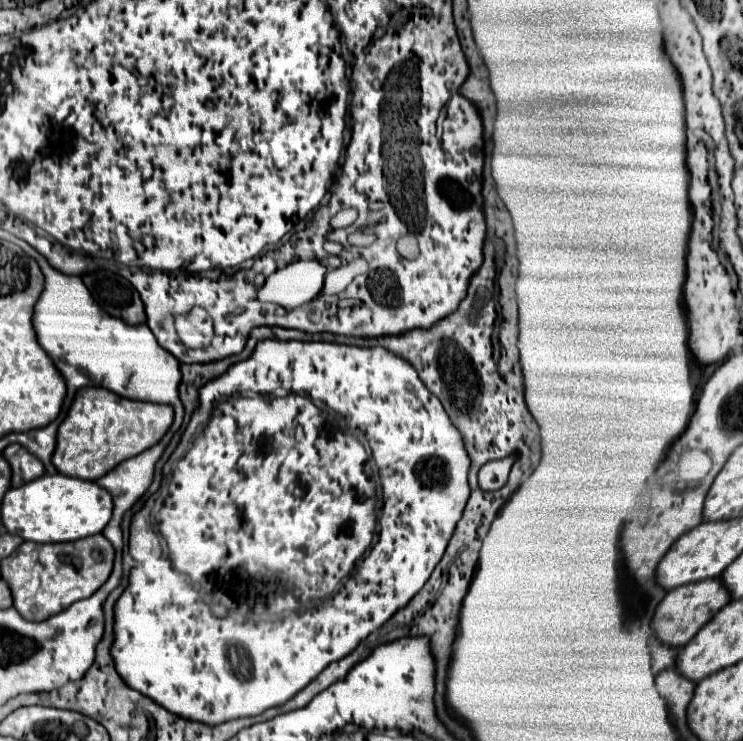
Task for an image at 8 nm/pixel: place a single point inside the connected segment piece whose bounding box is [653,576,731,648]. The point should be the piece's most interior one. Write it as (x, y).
(685, 609)

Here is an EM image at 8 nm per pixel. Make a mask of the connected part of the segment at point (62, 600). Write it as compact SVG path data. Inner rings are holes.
M103 534L89 536L75 544L35 544L23 542L19 550L1 560L1 578L7 580L17 612L27 620L45 620L61 610L69 608L71 602L89 598L99 590L113 568L115 550Z

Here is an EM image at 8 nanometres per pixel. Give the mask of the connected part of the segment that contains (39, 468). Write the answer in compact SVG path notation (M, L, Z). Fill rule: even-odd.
M19 444L7 446L3 456L9 460L11 470L13 470L13 486L23 486L25 482L35 480L35 478L45 474L43 462Z

